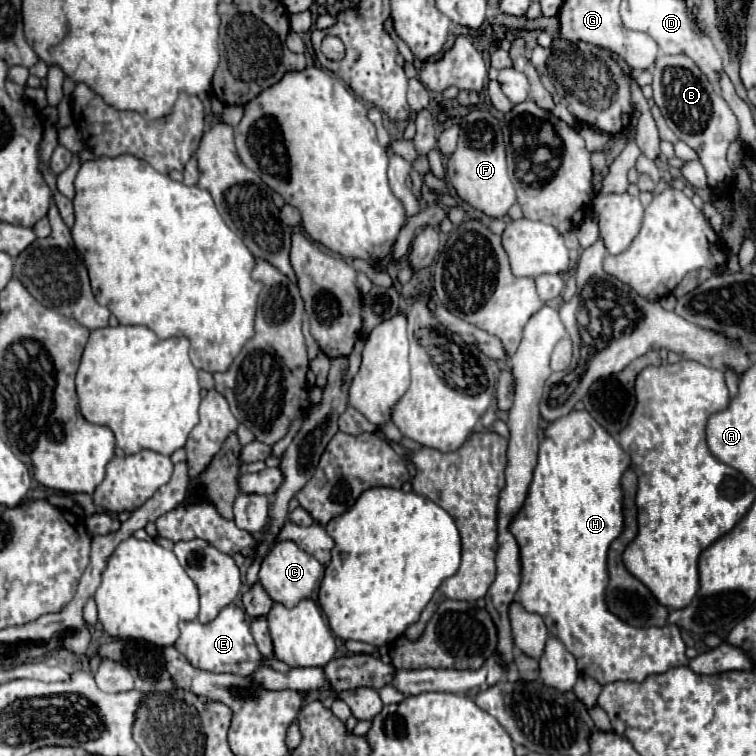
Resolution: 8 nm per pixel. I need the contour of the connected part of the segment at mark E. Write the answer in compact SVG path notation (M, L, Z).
M236 605L224 607L220 615L206 625L200 621L182 621L180 637L174 647L188 659L190 665L212 673L236 673L246 677L258 669L258 661L262 659L246 623L246 615Z

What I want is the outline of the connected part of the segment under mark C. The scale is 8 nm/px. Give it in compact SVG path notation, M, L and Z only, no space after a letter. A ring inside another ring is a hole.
M276 541L276 545L272 545L272 549L268 551L268 557L262 561L258 581L266 589L266 593L272 597L274 603L294 607L302 599L310 597L322 573L324 573L324 567L316 561L316 557L302 551L294 541Z

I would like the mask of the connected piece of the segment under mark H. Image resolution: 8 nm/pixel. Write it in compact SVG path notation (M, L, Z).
M572 411L560 419L556 419L554 423L548 425L546 433L544 433L544 441L540 443L540 451L538 451L538 465L534 469L534 477L532 477L532 485L528 491L528 497L522 505L522 509L516 513L516 517L510 523L510 533L516 537L518 545L520 545L520 561L522 561L522 583L520 589L516 593L516 601L530 613L538 613L544 623L548 625L548 631L552 637L560 639L564 643L564 647L576 657L578 661L578 671L582 675L592 677L594 681L598 681L600 685L612 683L612 681L644 681L648 675L656 675L656 673L666 673L672 667L680 667L680 665L688 665L688 657L686 657L686 645L680 637L680 631L676 625L664 625L664 627L632 627L626 621L622 621L618 615L614 615L608 609L606 603L606 587L608 587L608 567L606 567L606 559L608 559L608 547L610 543L622 533L622 525L624 525L624 515L622 515L622 485L620 479L624 475L624 471L630 467L630 457L628 453L622 451L622 447L612 439L610 433L606 433L586 411Z

